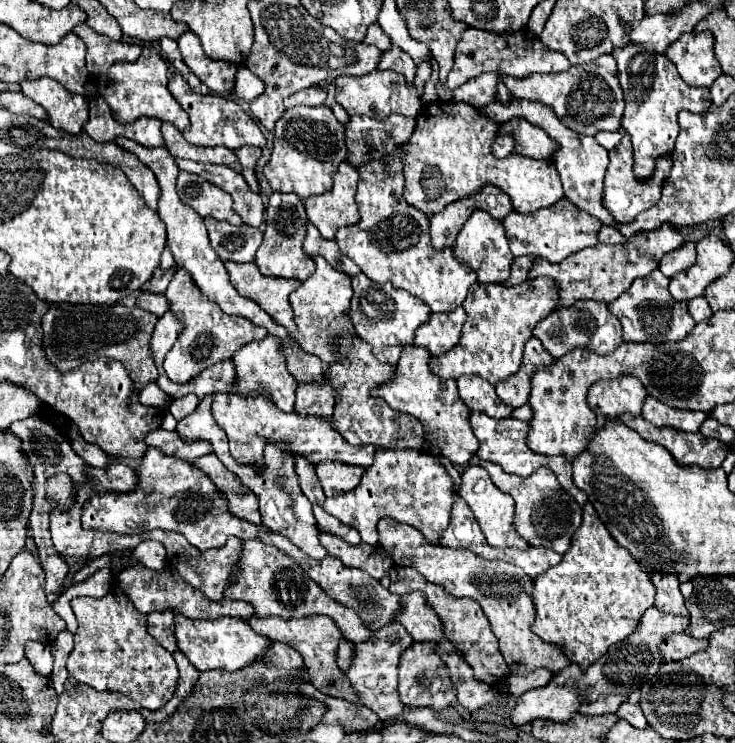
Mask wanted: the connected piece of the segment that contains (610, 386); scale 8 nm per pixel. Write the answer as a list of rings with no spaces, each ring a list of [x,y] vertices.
[[[615,378],[615,380],[597,380],[587,392],[589,408],[603,418],[617,418],[625,412],[641,414],[647,390],[637,378]]]

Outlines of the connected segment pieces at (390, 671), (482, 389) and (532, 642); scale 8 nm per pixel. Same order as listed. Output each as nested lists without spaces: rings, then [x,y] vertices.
[[[391,624],[367,638],[361,644],[355,644],[355,660],[353,666],[347,670],[347,678],[351,682],[351,688],[359,696],[359,702],[373,710],[381,720],[395,720],[403,712],[403,704],[399,702],[399,692],[397,692],[397,664],[399,656],[405,648],[413,644],[411,634],[401,624]]]
[[[479,376],[459,378],[457,392],[469,410],[485,412],[487,416],[493,416],[493,418],[509,418],[513,412],[511,406],[505,406],[503,402],[499,402],[499,396],[495,394],[495,386],[491,386],[489,382],[483,382],[483,378]]]
[[[391,518],[379,520],[379,536],[381,536],[381,546],[391,554],[393,562],[399,566],[409,566],[415,568],[423,578],[429,582],[443,586],[447,594],[455,598],[473,598],[479,602],[483,608],[485,616],[489,618],[491,630],[495,632],[499,640],[499,650],[501,656],[505,658],[507,666],[511,668],[523,668],[523,670],[537,670],[537,668],[547,668],[553,674],[569,666],[569,660],[565,654],[553,644],[541,642],[539,636],[531,632],[531,622],[535,620],[535,608],[533,608],[533,582],[523,570],[513,568],[511,564],[507,566],[505,562],[499,560],[485,560],[479,558],[477,554],[471,554],[471,550],[453,550],[453,548],[443,548],[443,546],[433,546],[425,540],[419,530],[413,530],[407,524],[395,522]]]

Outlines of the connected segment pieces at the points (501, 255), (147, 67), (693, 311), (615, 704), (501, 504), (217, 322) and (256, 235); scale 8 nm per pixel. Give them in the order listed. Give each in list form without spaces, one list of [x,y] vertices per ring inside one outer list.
[[[477,210],[473,212],[473,216],[465,222],[465,226],[461,228],[459,236],[457,236],[457,242],[455,242],[455,248],[453,248],[453,254],[459,262],[465,262],[469,264],[475,274],[477,274],[477,280],[483,282],[483,284],[491,284],[491,282],[505,282],[507,276],[509,276],[509,268],[511,268],[511,262],[513,262],[513,254],[509,250],[509,242],[505,238],[505,230],[501,226],[501,222],[493,220],[487,212],[483,210]]]
[[[143,48],[141,56],[135,62],[117,62],[105,76],[99,76],[95,82],[99,96],[107,100],[113,118],[121,124],[135,122],[141,116],[149,116],[171,122],[173,126],[177,126],[177,130],[185,130],[189,126],[187,112],[167,90],[167,64],[155,48]]]
[[[703,296],[693,298],[691,302],[687,302],[687,308],[689,308],[689,314],[693,316],[695,322],[701,322],[701,320],[707,320],[707,318],[713,316],[713,312],[711,312],[711,308],[709,308],[709,304]]]
[[[609,694],[607,698],[597,698],[595,702],[583,702],[583,706],[579,706],[579,712],[583,716],[601,716],[601,714],[617,714],[619,706],[623,702],[629,702],[627,698],[619,698],[617,694]]]
[[[467,466],[461,474],[461,484],[457,488],[457,494],[469,504],[469,508],[473,510],[485,538],[489,546],[497,546],[497,548],[519,548],[519,550],[527,550],[529,544],[517,536],[515,528],[513,528],[513,512],[515,512],[515,504],[513,498],[509,494],[499,492],[493,482],[489,480],[489,474],[485,468],[481,466]]]
[[[183,268],[175,272],[165,292],[165,298],[169,302],[169,310],[175,314],[175,318],[183,326],[181,334],[177,336],[177,342],[167,352],[165,362],[163,362],[167,376],[177,384],[187,384],[193,376],[197,376],[207,366],[221,360],[229,360],[241,346],[255,340],[263,340],[267,336],[267,330],[263,330],[261,326],[255,326],[253,322],[247,322],[247,318],[227,316],[223,310],[219,310],[219,306],[215,306],[215,302],[211,302],[195,286],[191,274],[187,274],[187,270]]]
[[[205,218],[211,246],[219,254],[221,260],[233,262],[253,262],[255,252],[263,240],[259,228],[253,226],[233,226],[227,222],[217,222]]]

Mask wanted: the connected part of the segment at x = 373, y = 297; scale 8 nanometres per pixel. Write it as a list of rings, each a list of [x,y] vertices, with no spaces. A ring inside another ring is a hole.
[[[357,274],[353,278],[353,298],[351,298],[351,322],[355,326],[355,334],[365,340],[373,350],[379,362],[397,364],[403,344],[413,344],[413,332],[429,320],[429,306],[407,294],[407,290],[397,290],[389,282],[375,284],[367,280],[365,274]]]

